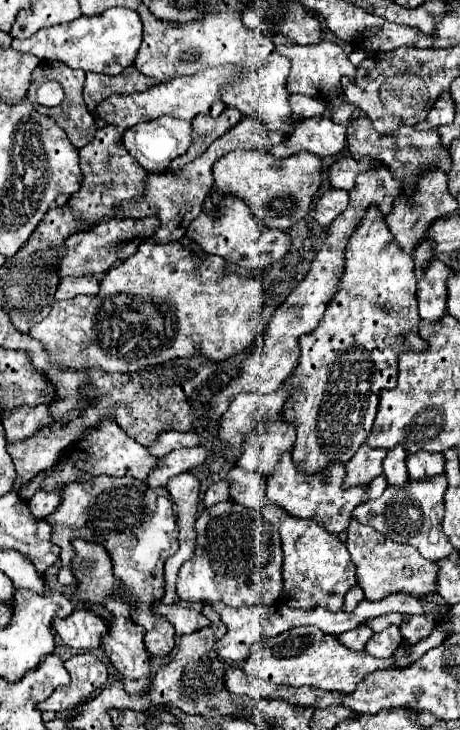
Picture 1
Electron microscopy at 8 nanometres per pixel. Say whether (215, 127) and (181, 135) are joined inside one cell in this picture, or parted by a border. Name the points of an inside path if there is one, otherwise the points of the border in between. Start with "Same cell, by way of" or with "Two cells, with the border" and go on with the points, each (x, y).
Two cells, with the border (165, 173), (165, 171), (168, 169), (168, 166), (171, 166), (171, 163), (175, 161), (177, 157), (186, 155), (188, 148), (192, 145), (191, 121)

